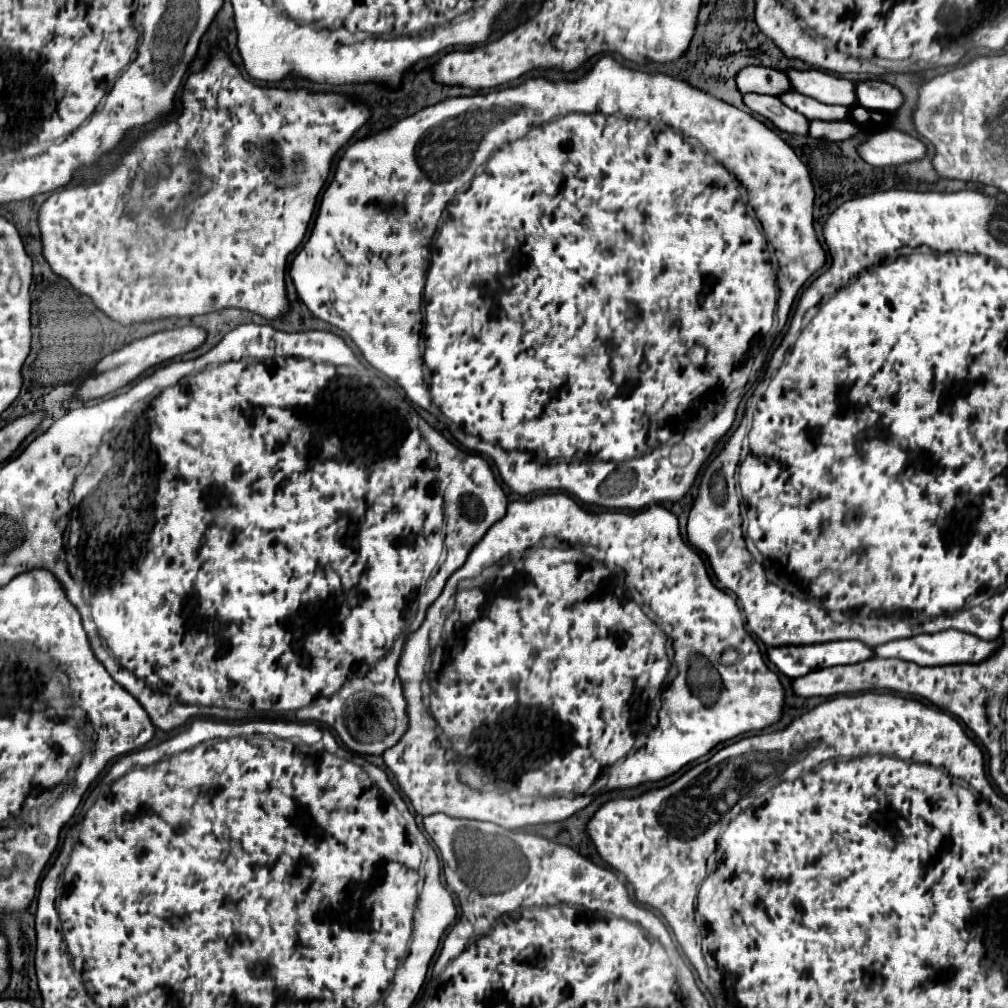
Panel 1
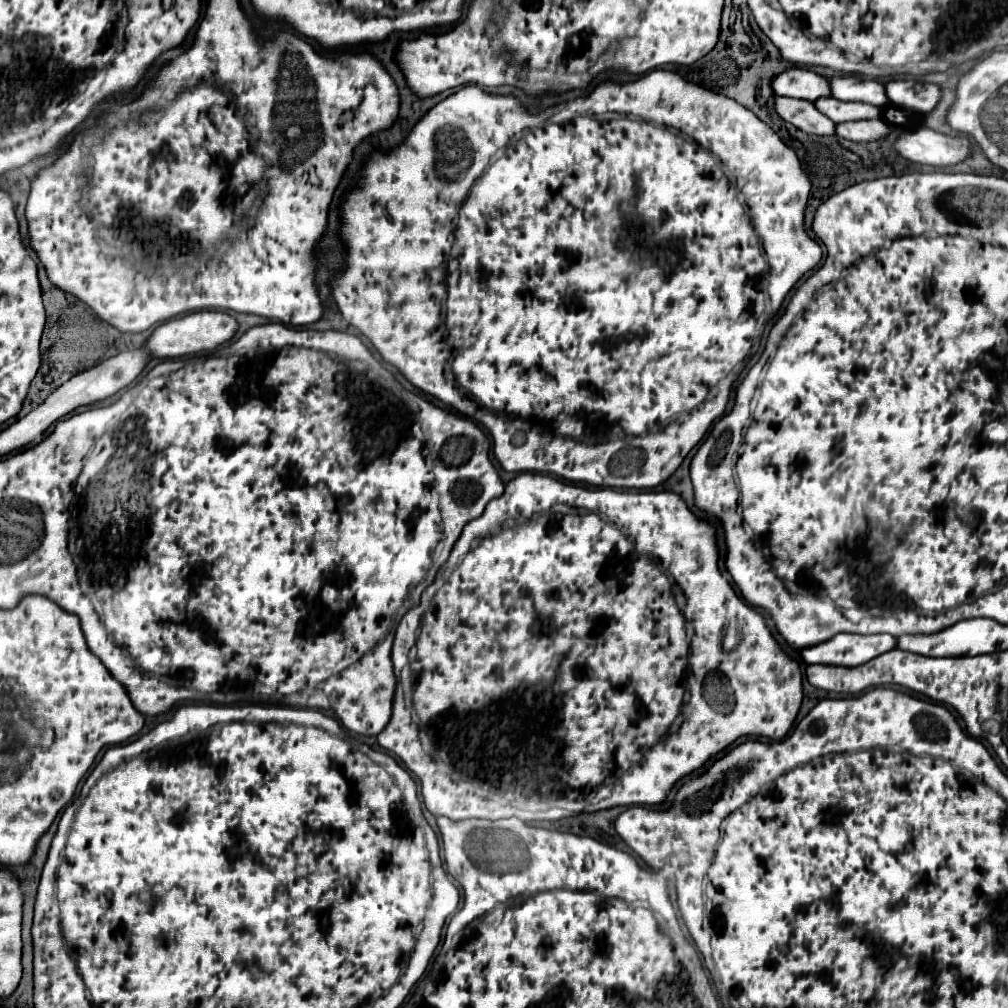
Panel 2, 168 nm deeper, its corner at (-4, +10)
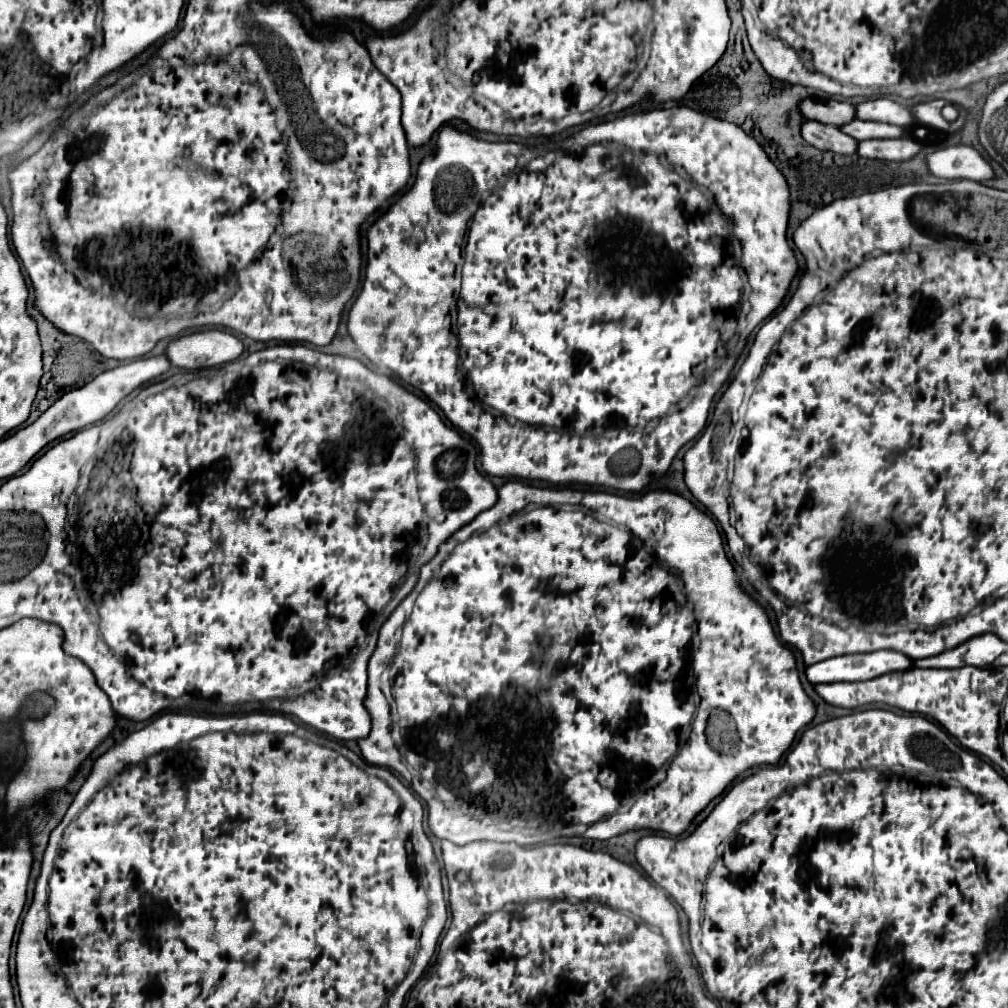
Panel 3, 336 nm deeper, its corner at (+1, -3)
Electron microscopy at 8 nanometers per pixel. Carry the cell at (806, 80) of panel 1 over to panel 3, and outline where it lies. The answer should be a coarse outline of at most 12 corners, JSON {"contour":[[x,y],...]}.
{"contour":[[887,96],[855,104],[859,120],[913,124],[911,112]]}

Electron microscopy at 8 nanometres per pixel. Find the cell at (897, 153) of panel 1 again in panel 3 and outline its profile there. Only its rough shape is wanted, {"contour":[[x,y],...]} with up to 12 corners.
{"contour":[[947,146],[925,156],[945,180],[993,178],[989,162],[971,146]]}

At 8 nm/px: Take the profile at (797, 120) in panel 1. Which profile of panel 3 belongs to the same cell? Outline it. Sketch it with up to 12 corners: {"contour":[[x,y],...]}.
{"contour":[[801,124],[807,144],[835,154],[855,154],[855,138],[837,126]]}

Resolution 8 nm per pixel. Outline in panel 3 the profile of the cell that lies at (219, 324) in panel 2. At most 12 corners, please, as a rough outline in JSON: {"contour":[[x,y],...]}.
{"contour":[[223,330],[169,342],[177,368],[211,368],[235,360],[243,342]]}

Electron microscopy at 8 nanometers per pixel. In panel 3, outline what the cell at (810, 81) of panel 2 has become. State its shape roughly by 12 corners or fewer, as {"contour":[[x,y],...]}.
{"contour":[[803,98],[799,112],[807,120],[843,126],[855,108],[839,100]]}

